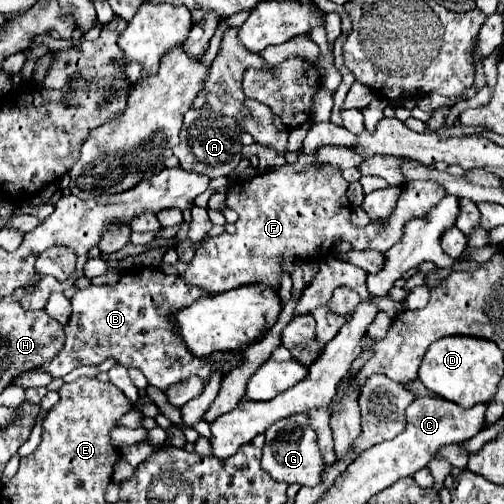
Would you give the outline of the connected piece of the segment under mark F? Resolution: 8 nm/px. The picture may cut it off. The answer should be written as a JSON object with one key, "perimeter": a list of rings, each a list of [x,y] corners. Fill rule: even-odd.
{"perimeter":[[[285,164],[277,170],[263,172],[255,178],[251,178],[249,182],[233,182],[227,192],[227,208],[231,208],[239,216],[235,234],[223,232],[217,238],[205,238],[199,244],[199,248],[195,250],[195,256],[189,262],[189,268],[181,278],[185,280],[185,284],[199,286],[201,290],[205,290],[209,294],[221,294],[221,292],[245,286],[245,284],[265,284],[265,286],[277,290],[281,284],[281,274],[283,274],[281,260],[325,258],[339,240],[349,240],[355,250],[373,248],[373,250],[387,252],[395,242],[399,242],[399,236],[403,234],[403,226],[407,220],[427,214],[437,204],[437,200],[441,200],[445,196],[445,188],[437,182],[431,182],[431,180],[429,182],[425,182],[425,180],[405,182],[403,192],[397,200],[397,206],[391,212],[391,216],[387,218],[387,222],[381,222],[381,226],[379,226],[379,222],[369,222],[365,228],[357,228],[349,220],[351,206],[345,196],[347,186],[349,184],[341,176],[339,168],[327,168],[327,166],[315,168],[315,164],[311,164],[311,168],[307,172],[295,172],[295,168],[291,168],[291,164]]]}

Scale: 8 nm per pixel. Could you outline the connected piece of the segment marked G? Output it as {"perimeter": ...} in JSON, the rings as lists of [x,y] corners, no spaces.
{"perimeter":[[[297,412],[283,420],[277,420],[265,430],[265,438],[267,438],[267,444],[263,448],[263,460],[261,460],[261,468],[265,472],[269,472],[275,480],[287,482],[287,484],[293,484],[293,482],[299,482],[301,486],[319,484],[319,476],[325,464],[319,456],[317,434],[309,426],[309,412]]]}

